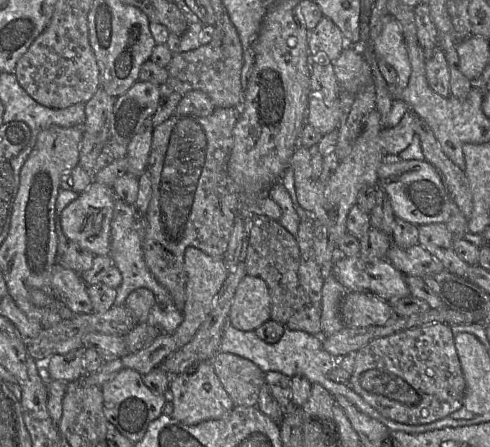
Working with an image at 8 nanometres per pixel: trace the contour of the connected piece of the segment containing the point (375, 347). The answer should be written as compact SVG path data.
M434 323L371 340L355 353L354 372L349 384L383 416L399 423L421 425L449 416L464 406L466 389L452 327L445 323Z

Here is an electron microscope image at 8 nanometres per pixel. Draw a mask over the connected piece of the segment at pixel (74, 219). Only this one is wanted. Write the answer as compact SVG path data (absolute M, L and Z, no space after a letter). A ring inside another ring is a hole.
M93 181L78 198L61 212L60 221L64 235L93 255L108 255L111 252L111 219L116 195L112 187Z

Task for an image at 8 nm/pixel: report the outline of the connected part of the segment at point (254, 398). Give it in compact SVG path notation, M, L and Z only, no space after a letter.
M218 352L211 363L235 406L257 407L260 389L266 382L264 372L255 363L224 352Z

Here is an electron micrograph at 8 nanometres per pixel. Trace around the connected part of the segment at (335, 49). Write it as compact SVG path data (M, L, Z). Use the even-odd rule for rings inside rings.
M324 15L317 26L309 31L308 49L310 55L325 54L334 62L346 47L347 42L339 27Z

